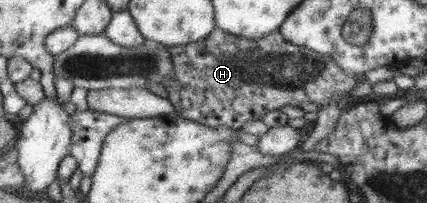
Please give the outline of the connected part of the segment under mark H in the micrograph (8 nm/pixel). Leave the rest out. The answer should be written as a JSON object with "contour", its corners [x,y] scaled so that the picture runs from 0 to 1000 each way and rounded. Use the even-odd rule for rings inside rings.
{"contour":[[[506,138],[468,207],[412,227],[412,246],[393,227],[393,256],[412,315],[412,404],[389,433],[393,493],[412,522],[417,562],[478,621],[529,621],[562,645],[574,601],[614,591],[625,552],[656,542],[670,512],[693,527],[707,502],[745,512],[740,616],[728,675],[707,700],[707,744],[731,744],[754,680],[778,660],[801,562],[792,473],[822,463],[834,424],[834,379],[801,350],[778,281],[674,207],[653,148],[618,187],[581,197]]]}

